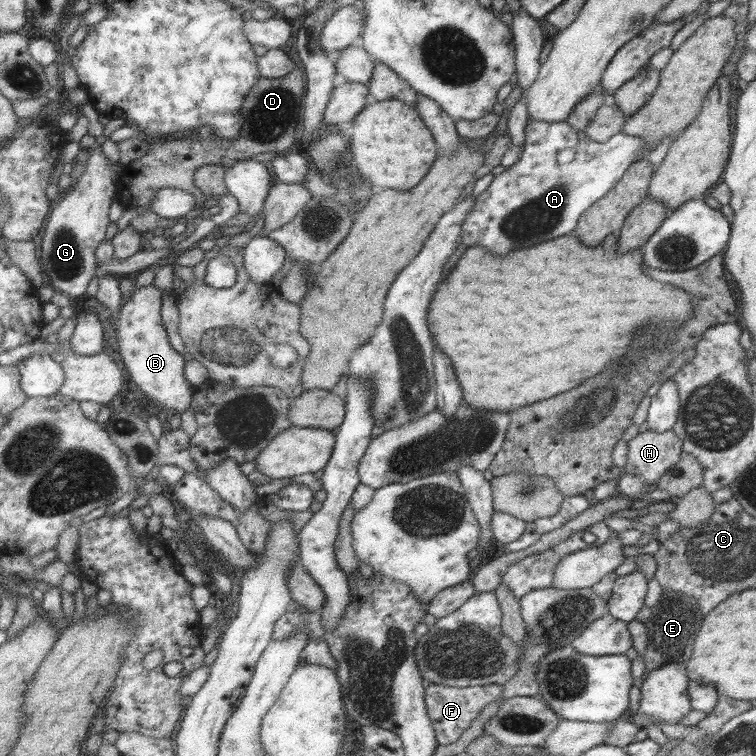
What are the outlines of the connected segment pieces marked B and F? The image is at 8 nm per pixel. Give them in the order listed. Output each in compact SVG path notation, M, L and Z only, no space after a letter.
M155 285L135 287L133 293L118 308L114 338L119 357L136 386L163 406L166 414L182 413L190 406L192 386L183 374L184 356L177 354L168 341L160 317L161 305L162 292Z
M425 683L423 700L438 744L446 745L459 739L461 734L469 728L471 722L478 717L481 710L499 699L501 688L502 686L499 686L499 684L457 688L455 686Z

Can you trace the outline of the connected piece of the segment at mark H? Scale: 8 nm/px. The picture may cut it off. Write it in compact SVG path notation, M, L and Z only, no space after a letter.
M647 429L628 441L626 463L621 471L640 476L647 486L655 484L680 459L681 453L681 439L672 429L660 433Z

